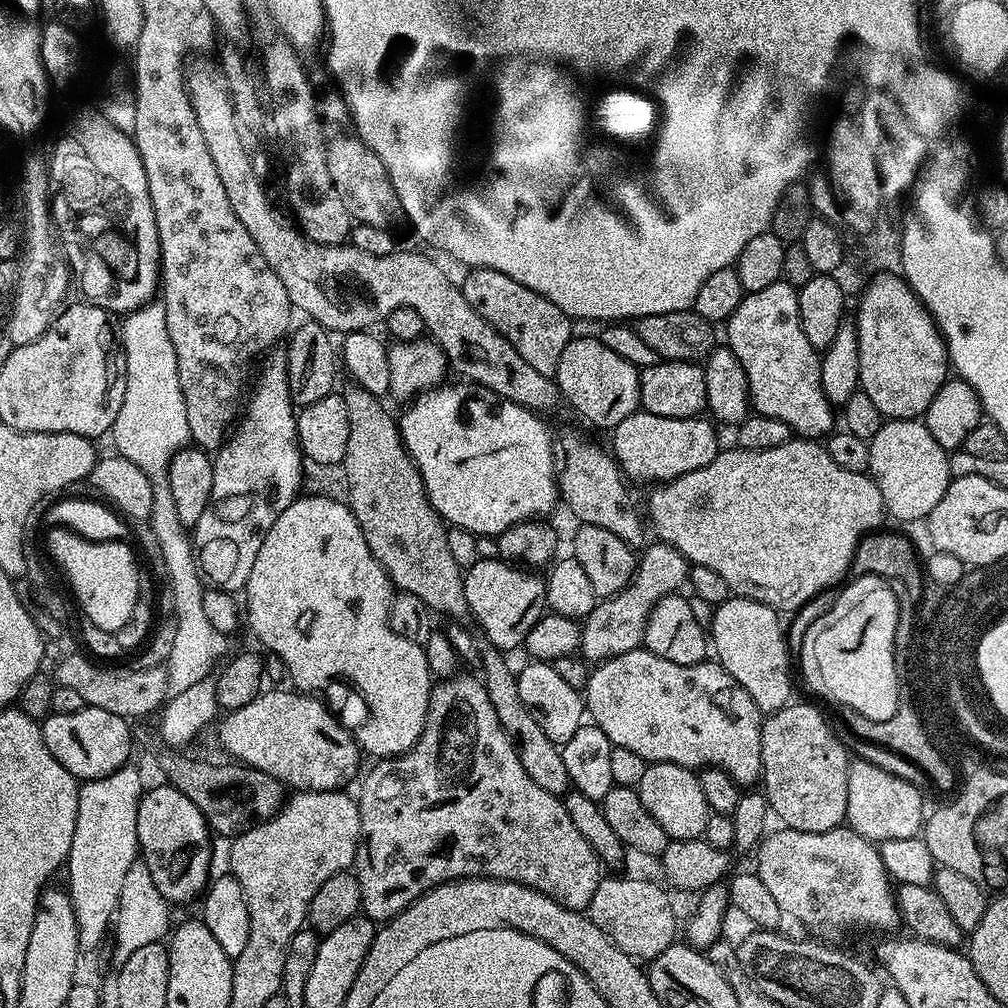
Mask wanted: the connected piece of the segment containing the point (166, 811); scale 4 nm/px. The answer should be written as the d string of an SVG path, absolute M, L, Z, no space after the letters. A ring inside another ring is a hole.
M160 782L157 788L149 787L140 797L138 806L138 849L143 862L149 867L154 883L169 905L184 904L201 895L210 883L208 867L212 864L212 840L202 810L182 794Z

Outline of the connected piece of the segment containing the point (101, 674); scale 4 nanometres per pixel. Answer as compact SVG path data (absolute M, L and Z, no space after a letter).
M81 654L64 657L52 670L52 676L56 684L77 691L87 707L104 709L132 720L134 716L155 713L163 705L168 694L168 674L163 667L138 669L135 666L114 666L118 664L105 666Z

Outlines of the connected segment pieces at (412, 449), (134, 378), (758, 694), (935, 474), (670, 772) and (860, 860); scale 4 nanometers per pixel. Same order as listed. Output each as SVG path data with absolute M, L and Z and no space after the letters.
M445 382L438 388L432 388L428 392L419 393L407 405L404 413L398 416L398 425L400 437L404 442L406 451L412 457L417 466L425 484L425 492L433 506L433 510L447 522L451 527L461 528L467 532L473 532L475 536L500 536L510 526L514 526L523 520L534 520L547 517L548 511L555 504L558 504L558 460L552 457L552 436L548 433L548 428L543 424L541 417L532 412L529 408L518 406L509 400L501 400L499 396L492 395L487 388L479 387L471 382L456 382L460 384L451 384Z
M149 302L127 313L122 320L122 343L126 358L126 394L122 398L122 410L118 410L118 418L112 423L110 439L116 443L115 451L119 455L134 462L134 466L138 466L138 470L146 473L153 482L160 482L165 479L174 453L185 447L190 440L186 422L186 402L182 398L178 382L178 362L174 346L170 346L163 303Z
M733 595L721 604L715 605L710 625L710 644L714 649L714 656L718 663L754 698L761 713L771 714L783 708L793 699L792 696L792 664L788 661L790 649L786 635L785 625L782 623L781 613L776 609L766 606L757 600L748 600L744 596Z
M923 419L890 420L868 441L870 450L870 466L867 475L878 486L878 494L882 494L884 511L896 520L923 521L938 506L942 494L946 494L948 483L953 474L948 465L949 453L930 434Z
M670 762L649 764L638 786L642 806L650 810L658 826L666 830L669 840L698 840L703 837L709 818L706 794L702 794L700 777L691 768L683 768Z
M847 826L831 828L825 832L799 832L785 827L779 831L769 831L760 841L755 853L757 864L754 865L754 871L762 878L766 890L770 890L770 895L774 897L774 902L778 902L785 917L793 916L798 923L805 924L812 931L809 933L824 938L828 938L831 932L852 932L855 928L892 934L896 927L901 927L894 884L886 866L882 866L879 847L873 841L864 840Z

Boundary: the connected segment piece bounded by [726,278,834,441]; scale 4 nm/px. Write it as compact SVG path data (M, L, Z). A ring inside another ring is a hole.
M783 278L774 286L745 294L738 310L726 321L726 344L746 370L751 407L759 415L786 422L797 437L819 441L833 431L834 406L822 390L821 353L810 346L802 331L799 297L797 288Z

